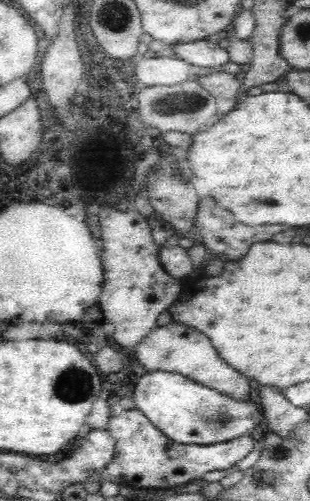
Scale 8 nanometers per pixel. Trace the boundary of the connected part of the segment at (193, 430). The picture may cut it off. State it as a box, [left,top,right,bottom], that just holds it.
[132,370,265,446]

